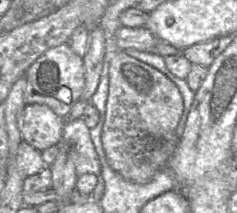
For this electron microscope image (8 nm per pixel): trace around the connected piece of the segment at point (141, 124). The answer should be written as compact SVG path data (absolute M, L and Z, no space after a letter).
M119 49L111 59L109 67L109 92L106 102L105 120L102 130L102 144L110 167L127 181L146 184L158 170L150 162L150 148L166 138L173 138L183 114L183 98L178 87L158 69L129 56Z

